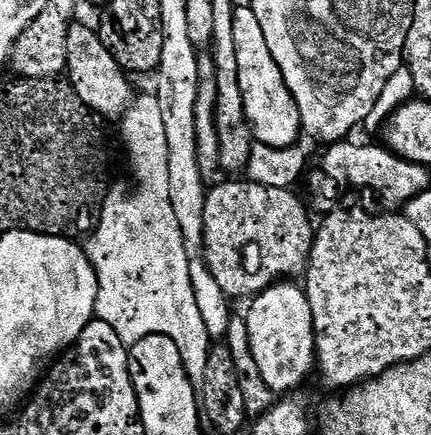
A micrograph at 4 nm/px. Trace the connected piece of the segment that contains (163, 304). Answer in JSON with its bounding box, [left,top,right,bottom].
[85,95,213,390]

